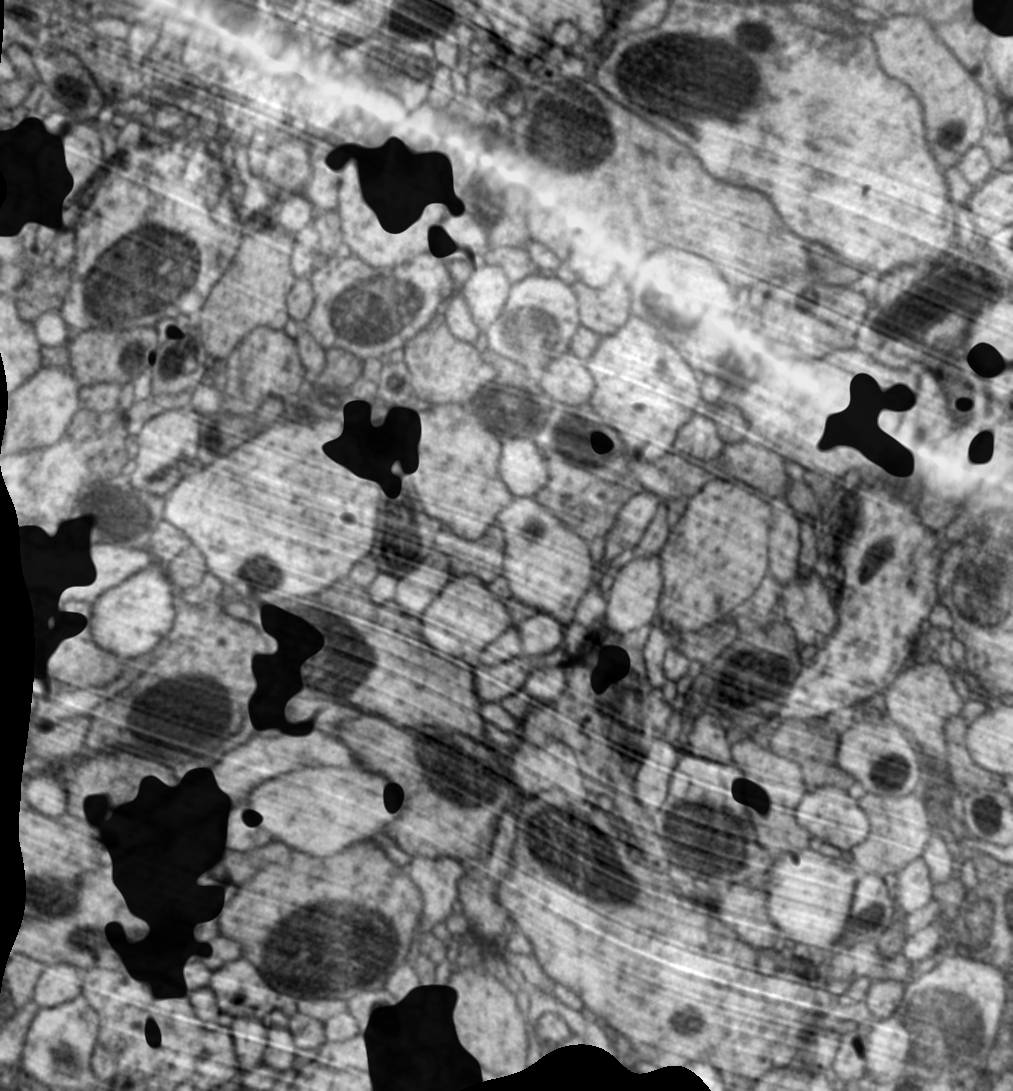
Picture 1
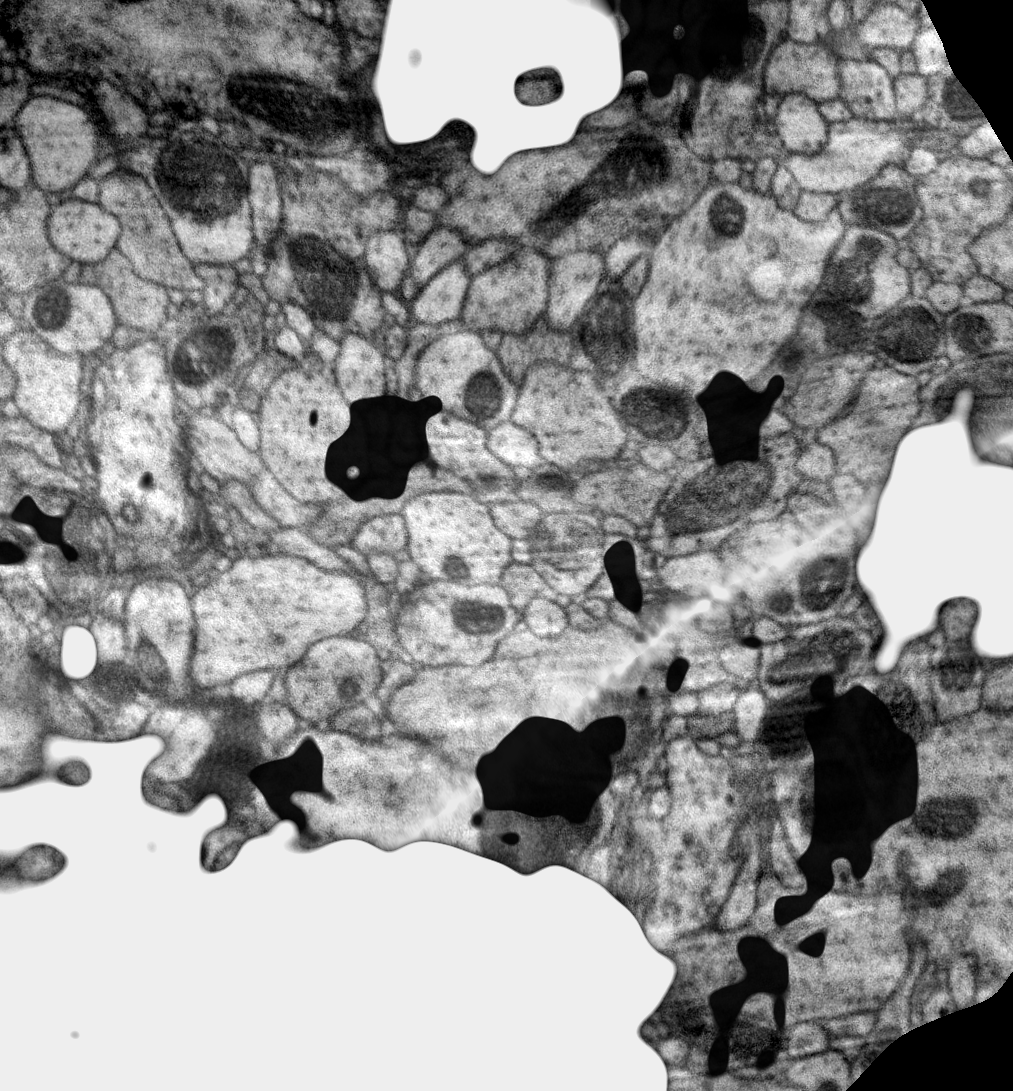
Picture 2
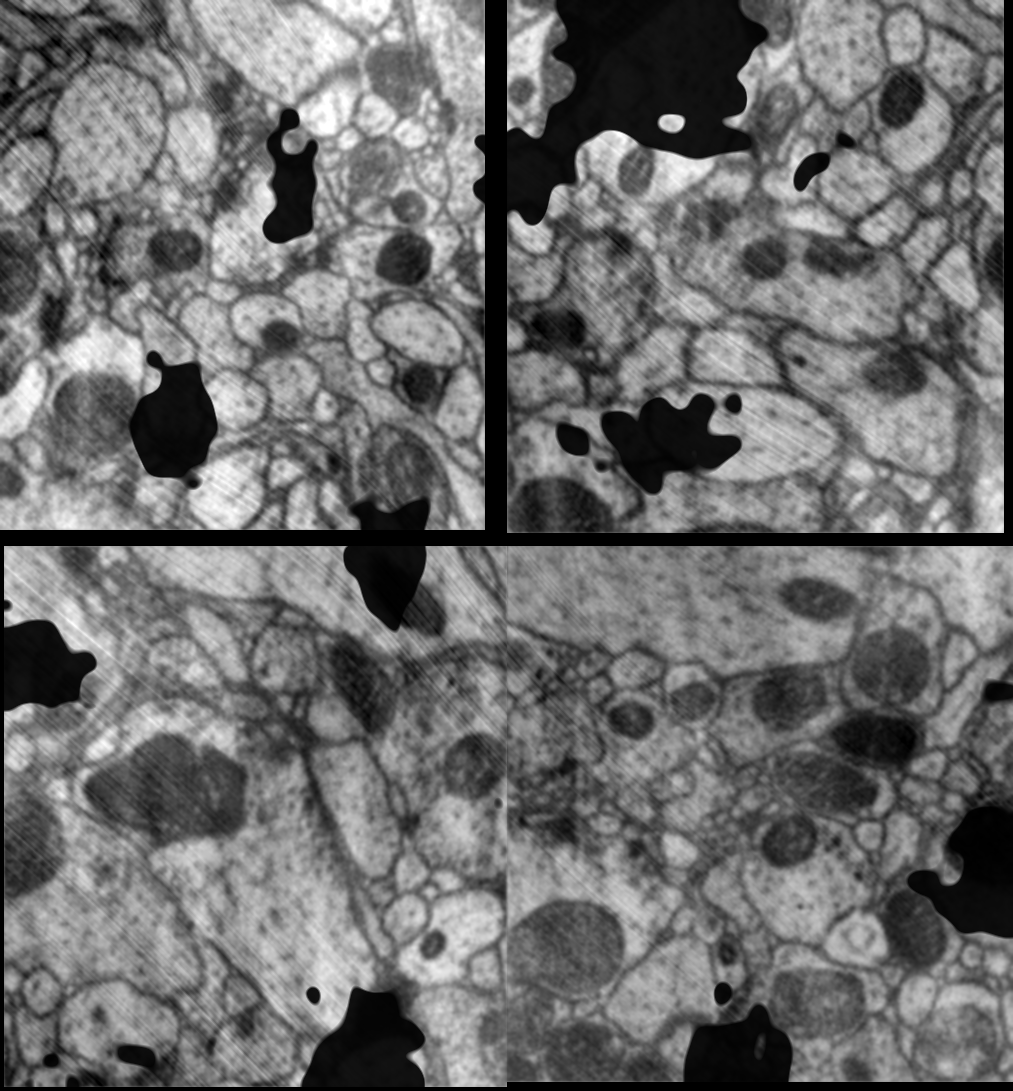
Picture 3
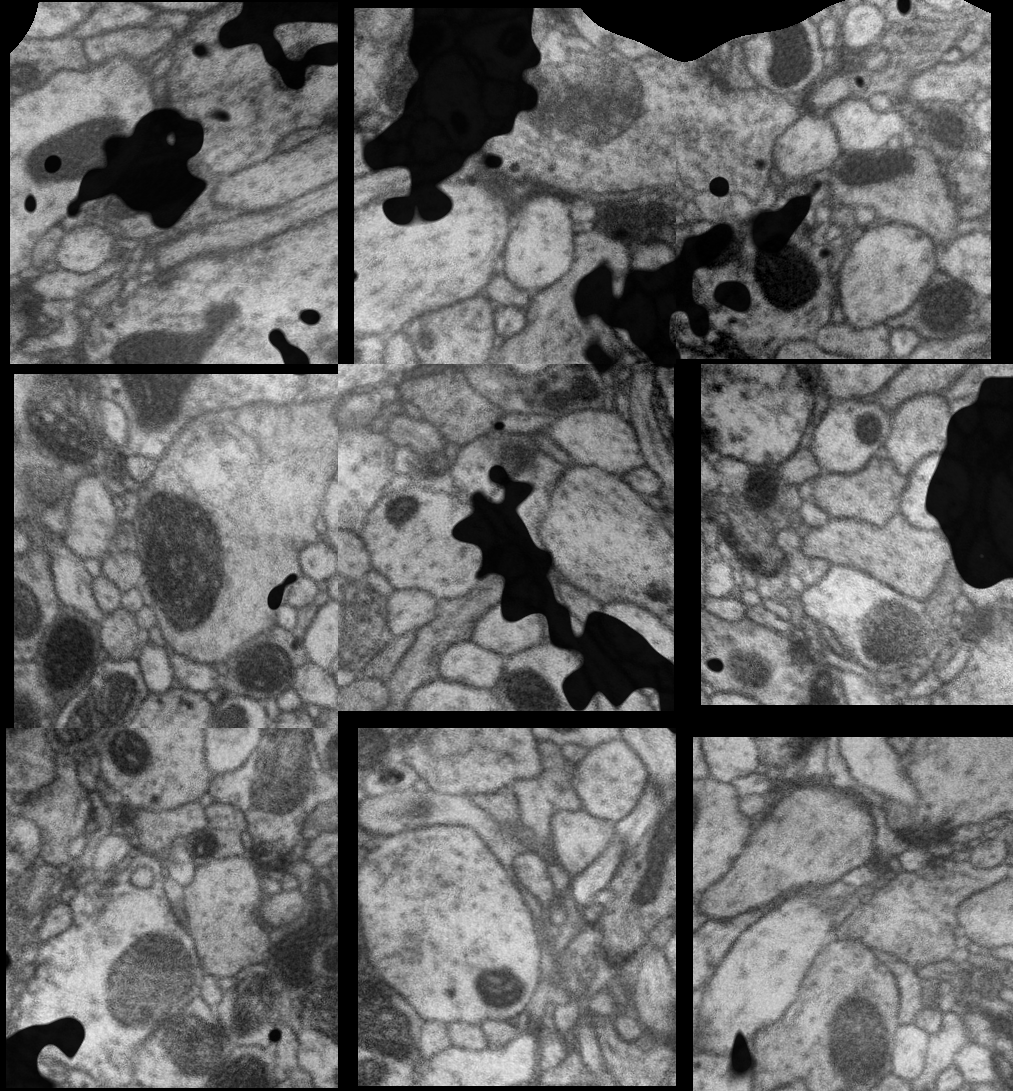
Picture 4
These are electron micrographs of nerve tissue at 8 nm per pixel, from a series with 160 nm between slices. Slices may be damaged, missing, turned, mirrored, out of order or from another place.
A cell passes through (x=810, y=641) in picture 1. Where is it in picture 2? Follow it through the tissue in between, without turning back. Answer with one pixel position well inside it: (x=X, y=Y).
(x=220, y=452)

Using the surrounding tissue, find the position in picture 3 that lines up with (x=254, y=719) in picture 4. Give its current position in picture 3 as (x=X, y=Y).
(x=867, y=947)

